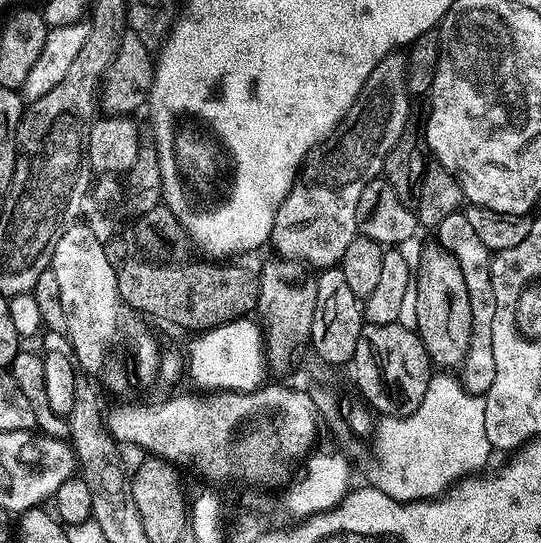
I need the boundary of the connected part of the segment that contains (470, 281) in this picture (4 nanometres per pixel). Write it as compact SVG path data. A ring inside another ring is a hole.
M463 210L450 213L434 231L439 244L450 252L461 266L462 275L469 289L469 305L472 310L472 336L468 351L458 367L458 380L465 391L471 395L488 394L490 385L494 385L494 349L492 348L492 318L496 312L494 289L490 277L490 252L482 245L482 237L474 233L474 225L466 221Z

